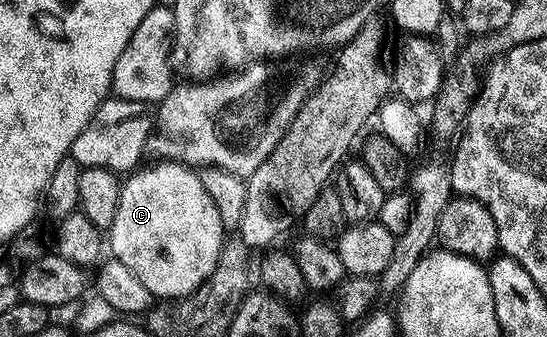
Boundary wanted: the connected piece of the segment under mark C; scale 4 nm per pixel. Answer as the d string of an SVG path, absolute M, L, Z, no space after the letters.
M156 161L153 167L141 166L123 180L118 197L118 213L106 235L111 258L122 261L157 299L180 299L197 291L212 275L226 242L226 228L193 168L175 161Z

